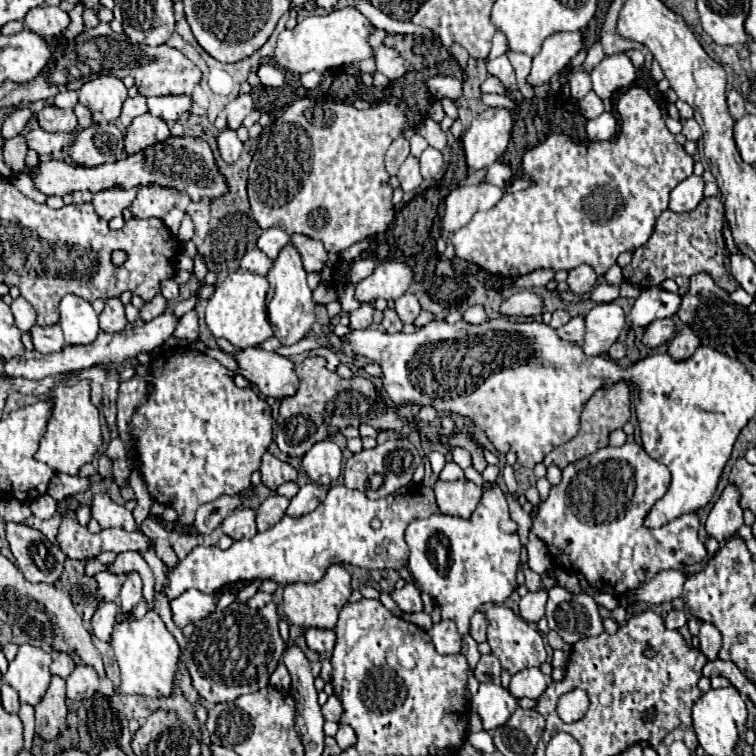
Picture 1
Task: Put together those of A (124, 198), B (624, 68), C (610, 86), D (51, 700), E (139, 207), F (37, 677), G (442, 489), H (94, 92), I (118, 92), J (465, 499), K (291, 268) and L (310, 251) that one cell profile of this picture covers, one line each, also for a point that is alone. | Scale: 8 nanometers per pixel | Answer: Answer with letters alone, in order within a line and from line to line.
A
B C
D
E
F
G J
H I
K
L

